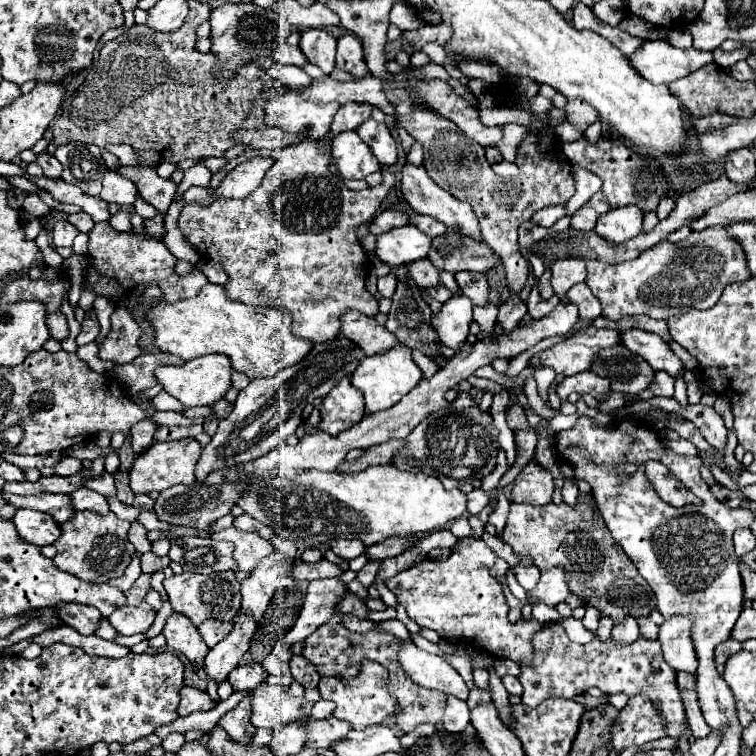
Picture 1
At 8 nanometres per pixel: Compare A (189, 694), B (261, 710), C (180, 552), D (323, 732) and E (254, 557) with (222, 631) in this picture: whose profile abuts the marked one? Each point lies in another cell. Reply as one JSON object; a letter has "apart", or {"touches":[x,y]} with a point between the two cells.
{"A":"apart","B":"apart","C":"apart","D":"apart","E":"apart"}

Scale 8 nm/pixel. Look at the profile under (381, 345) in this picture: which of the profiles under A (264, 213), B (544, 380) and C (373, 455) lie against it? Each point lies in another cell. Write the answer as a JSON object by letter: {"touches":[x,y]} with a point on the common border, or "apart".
{"A":{"touches":[345,312]},"B":"apart","C":"apart"}

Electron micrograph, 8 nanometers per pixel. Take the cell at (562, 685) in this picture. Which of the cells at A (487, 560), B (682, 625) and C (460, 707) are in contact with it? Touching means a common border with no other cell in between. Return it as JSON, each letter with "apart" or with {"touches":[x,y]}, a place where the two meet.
{"A":{"touches":[532,647]},"B":{"touches":[665,659]},"C":"apart"}

